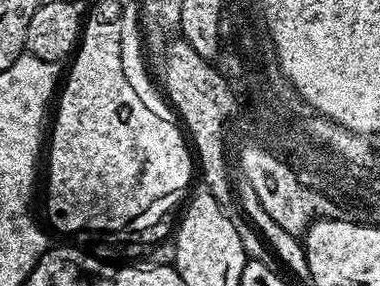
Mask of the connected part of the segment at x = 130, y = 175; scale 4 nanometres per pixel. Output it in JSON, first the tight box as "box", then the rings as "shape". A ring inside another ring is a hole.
{"box":[45,24,193,234],"shape":[[[110,24],[84,27],[81,33],[81,50],[76,51],[73,56],[75,76],[68,78],[67,85],[65,85],[65,80],[57,96],[59,109],[55,112],[55,125],[52,128],[50,125],[49,128],[51,149],[48,152],[46,149],[45,164],[47,160],[47,216],[51,219],[52,226],[59,232],[83,232],[88,228],[91,232],[107,231],[108,234],[114,234],[119,229],[119,224],[123,224],[123,220],[131,220],[131,216],[135,216],[135,212],[139,212],[139,208],[147,208],[147,204],[151,204],[151,200],[155,200],[155,196],[163,196],[163,192],[171,192],[171,188],[179,188],[179,184],[190,185],[193,180],[191,177],[193,160],[189,155],[188,141],[186,140],[182,144],[177,143],[177,137],[175,136],[175,129],[177,128],[167,128],[164,120],[155,120],[151,117],[151,112],[145,111],[143,104],[137,103],[135,92],[131,88],[127,88],[125,74],[119,72],[118,52],[119,43],[113,39],[113,30]]]}

